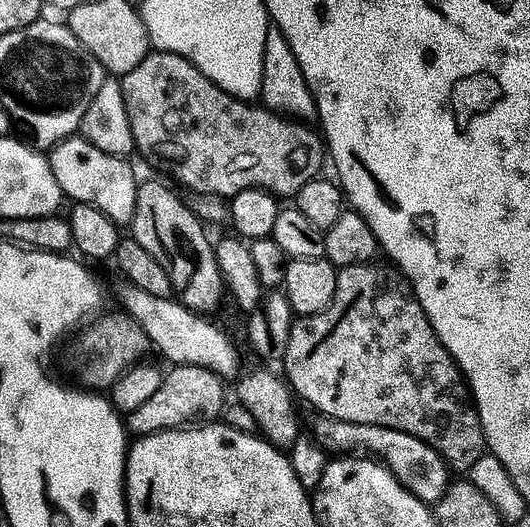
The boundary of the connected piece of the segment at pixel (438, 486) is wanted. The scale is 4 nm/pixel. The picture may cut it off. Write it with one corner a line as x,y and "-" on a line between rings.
319,418
312,424
310,433
320,449
331,456
370,456
378,459
395,474
399,481
415,497
428,504
440,502
451,487
453,471
443,457
425,440
409,436
409,432
397,432
393,428
353,424
339,418

